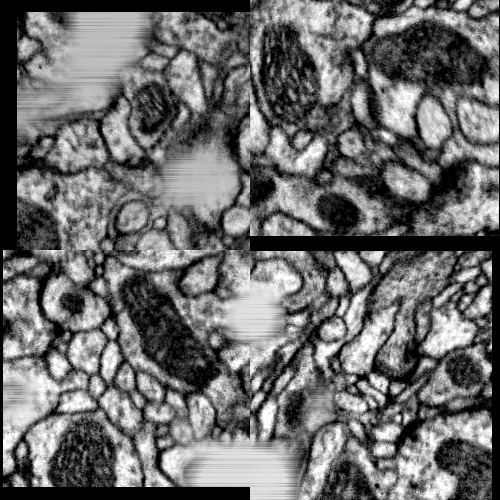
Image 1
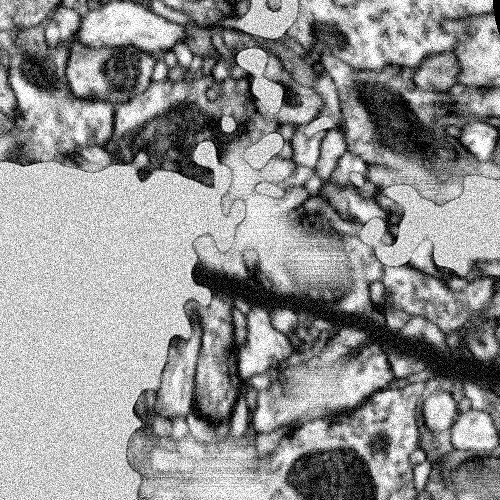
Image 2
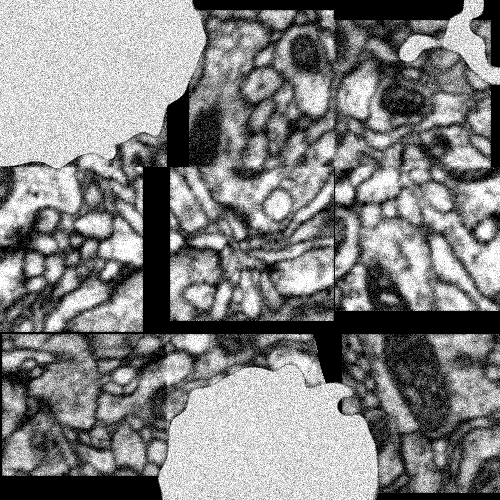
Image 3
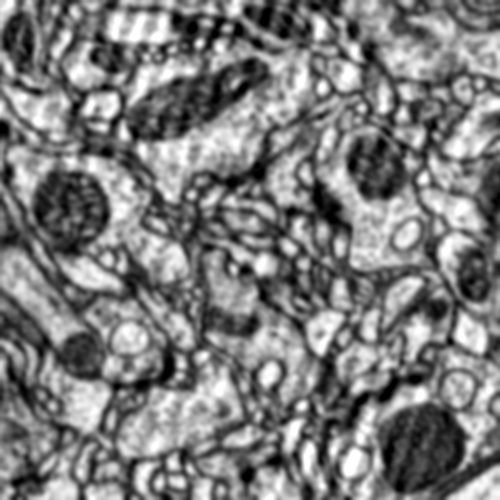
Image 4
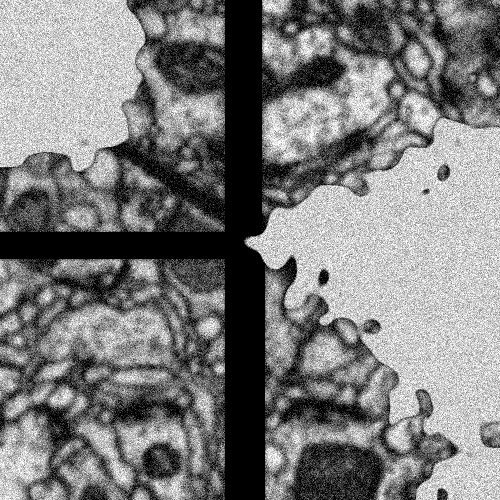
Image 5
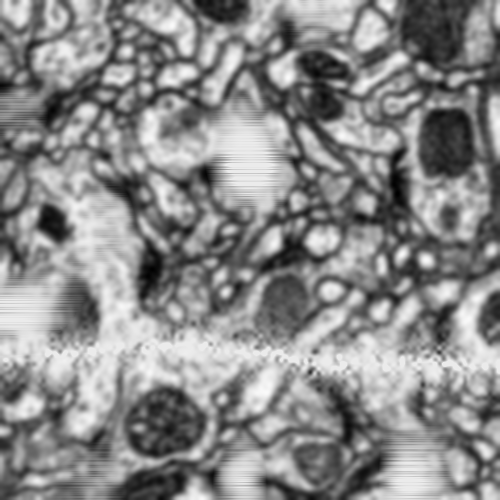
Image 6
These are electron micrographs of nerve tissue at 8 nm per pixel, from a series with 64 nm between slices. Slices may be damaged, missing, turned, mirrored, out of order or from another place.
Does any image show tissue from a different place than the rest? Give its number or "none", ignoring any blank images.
none

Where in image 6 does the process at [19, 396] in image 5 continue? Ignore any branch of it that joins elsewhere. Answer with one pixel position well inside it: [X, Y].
[485, 449]

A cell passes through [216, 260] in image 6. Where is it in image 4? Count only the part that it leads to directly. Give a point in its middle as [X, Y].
[302, 229]

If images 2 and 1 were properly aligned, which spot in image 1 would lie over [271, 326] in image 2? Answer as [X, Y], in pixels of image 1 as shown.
[457, 317]

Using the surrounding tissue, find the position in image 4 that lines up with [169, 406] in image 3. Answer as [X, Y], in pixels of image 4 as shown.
[475, 364]

